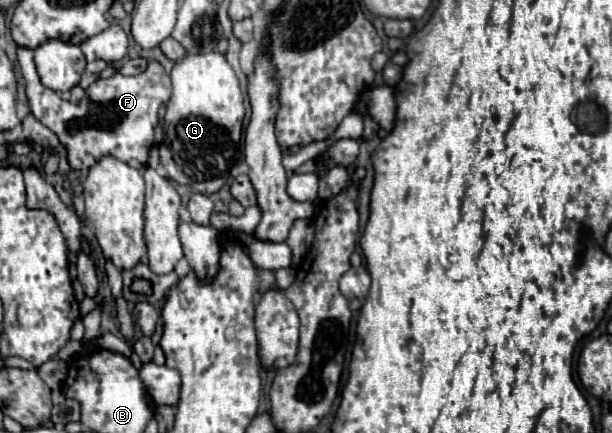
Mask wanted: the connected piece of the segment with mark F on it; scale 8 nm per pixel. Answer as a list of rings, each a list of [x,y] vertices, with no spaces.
[[[17,48],[17,60],[27,82],[25,92],[31,112],[41,124],[57,134],[59,142],[67,150],[71,170],[87,172],[93,164],[99,162],[99,158],[107,154],[123,160],[125,164],[131,164],[137,170],[147,168],[149,150],[155,140],[153,134],[157,126],[157,112],[159,106],[171,96],[171,80],[163,72],[163,66],[159,62],[149,62],[147,70],[137,76],[123,76],[117,72],[107,80],[99,78],[86,90],[87,98],[73,104],[69,100],[63,100],[59,92],[53,92],[39,82],[31,48]]]

